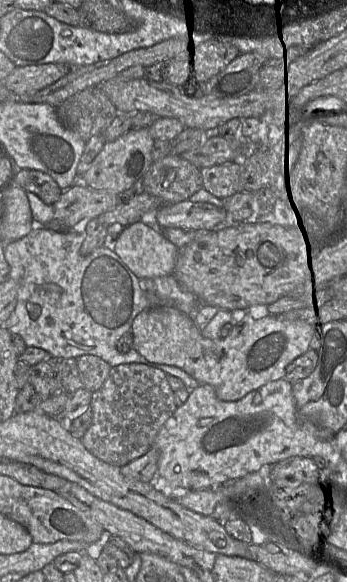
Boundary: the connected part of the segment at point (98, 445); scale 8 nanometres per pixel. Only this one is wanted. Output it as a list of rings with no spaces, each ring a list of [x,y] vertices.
[[[131,363],[111,368],[103,386],[93,392],[90,408],[93,421],[81,438],[83,446],[103,462],[123,467],[153,447],[159,430],[177,406],[165,372],[141,363]]]

